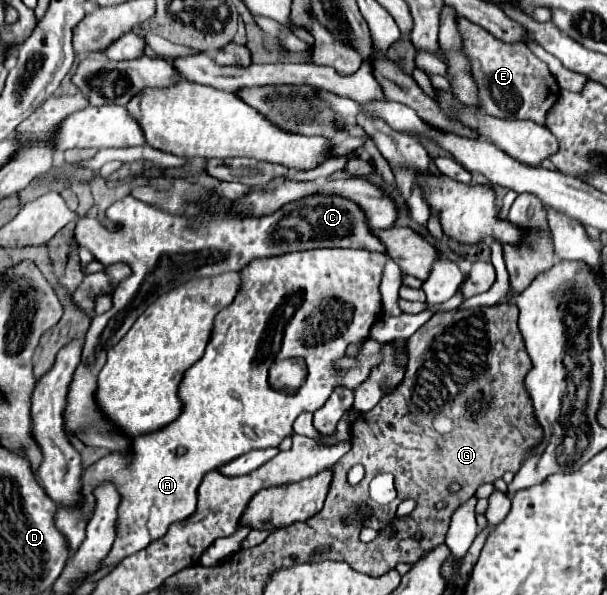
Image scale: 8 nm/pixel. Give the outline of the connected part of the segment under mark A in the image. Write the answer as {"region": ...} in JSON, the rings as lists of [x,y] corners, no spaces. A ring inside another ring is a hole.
{"region":[[[345,248],[291,252],[251,262],[251,266],[243,270],[243,290],[239,292],[239,298],[235,298],[235,302],[227,306],[219,318],[215,318],[215,330],[203,358],[195,362],[195,366],[191,366],[183,376],[183,382],[179,386],[179,398],[183,402],[181,416],[157,432],[137,436],[133,440],[131,454],[107,454],[91,468],[87,468],[83,474],[81,492],[83,504],[73,510],[57,510],[57,526],[65,534],[69,548],[77,550],[85,538],[87,522],[83,516],[87,512],[93,512],[95,498],[91,490],[95,484],[103,480],[115,482],[121,494],[117,538],[109,556],[103,560],[103,566],[109,566],[163,538],[173,522],[189,518],[195,512],[197,486],[209,470],[215,470],[215,466],[223,466],[223,462],[231,462],[231,458],[237,458],[249,450],[279,446],[283,438],[293,434],[293,422],[301,412],[319,410],[337,386],[349,390],[361,386],[369,378],[371,370],[383,362],[383,344],[371,338],[371,326],[383,314],[379,284],[383,278],[385,262],[385,254]],[[351,342],[359,344],[359,354],[355,354],[357,364],[349,370],[339,370],[335,362],[347,356],[347,346]],[[285,358],[303,358],[307,364],[307,378],[303,386],[293,394],[273,390],[267,382],[269,366]],[[177,448],[185,448],[187,452],[183,456],[177,456]]]}

